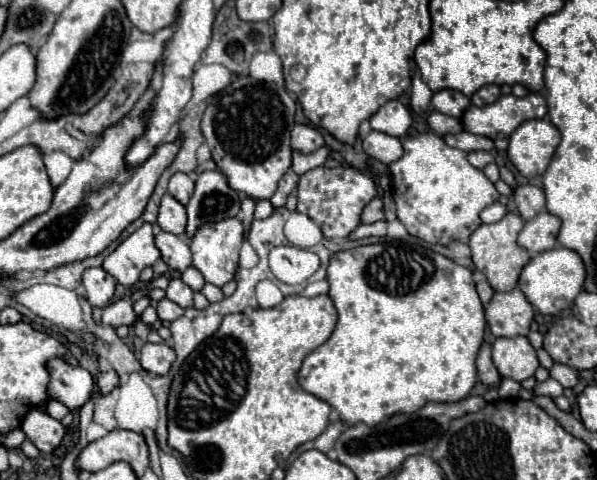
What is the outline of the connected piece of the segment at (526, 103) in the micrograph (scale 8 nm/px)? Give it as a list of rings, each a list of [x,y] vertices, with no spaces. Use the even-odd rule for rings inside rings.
[[[532,92],[524,98],[508,94],[500,96],[494,104],[482,108],[470,106],[462,116],[462,124],[464,130],[494,140],[508,138],[522,122],[532,118],[544,118],[544,114],[546,100],[542,94]]]

